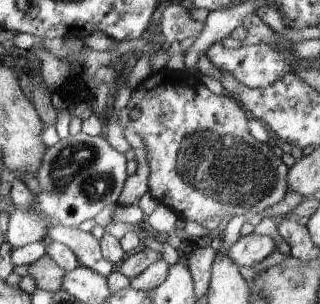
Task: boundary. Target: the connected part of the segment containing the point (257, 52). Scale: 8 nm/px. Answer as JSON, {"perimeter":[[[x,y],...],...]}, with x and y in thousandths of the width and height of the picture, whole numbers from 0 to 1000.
{"perimeter":[[[678,138],[653,155],[647,188],[669,220],[722,234],[741,266],[778,289],[828,289],[884,243],[922,243],[922,220],[894,204],[891,174],[878,181],[878,168],[828,141],[709,161]]]}

